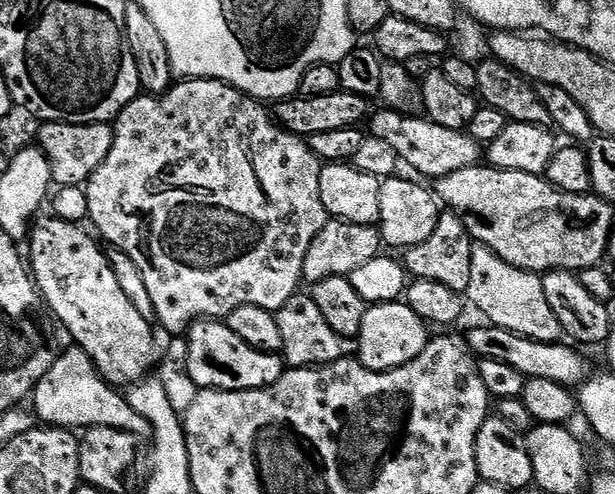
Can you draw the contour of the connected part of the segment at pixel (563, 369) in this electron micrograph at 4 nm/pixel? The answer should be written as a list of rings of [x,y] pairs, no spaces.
[[[483,326],[474,328],[468,335],[468,343],[466,342],[467,350],[477,360],[502,361],[502,365],[511,365],[512,368],[518,369],[518,373],[522,373],[525,380],[556,381],[558,385],[569,389],[579,388],[590,374],[587,361],[576,352],[579,350],[575,346],[567,342],[539,343],[533,339],[510,333],[501,327]]]

